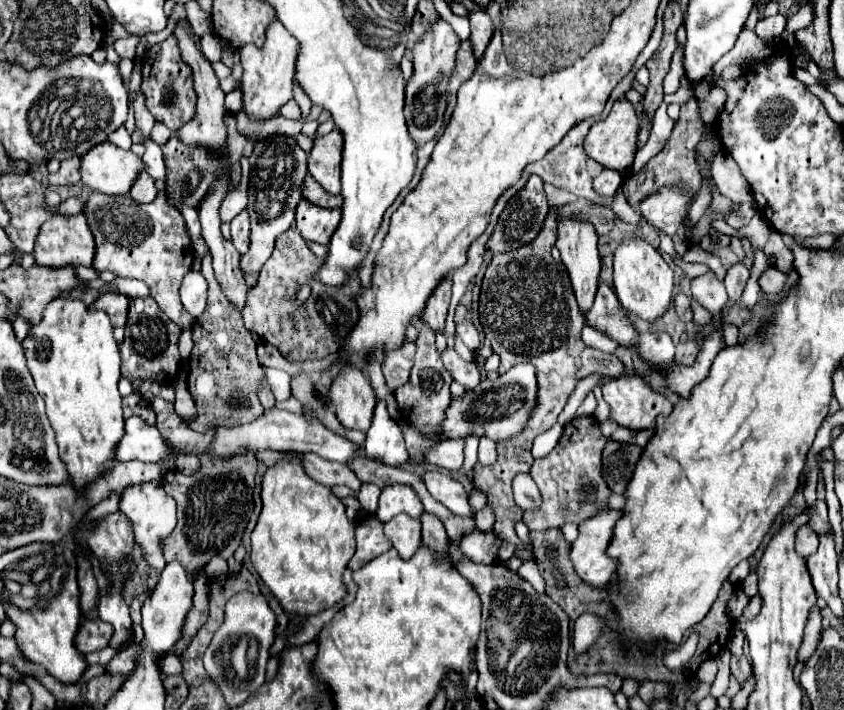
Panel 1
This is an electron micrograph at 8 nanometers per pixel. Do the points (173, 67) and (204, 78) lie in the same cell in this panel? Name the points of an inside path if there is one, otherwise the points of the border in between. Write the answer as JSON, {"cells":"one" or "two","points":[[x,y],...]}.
{"cells":"two","points":[[173,34],[177,37],[178,47],[180,47],[182,52],[184,63],[187,63],[192,71],[194,91],[197,91],[198,96],[194,117]]}

